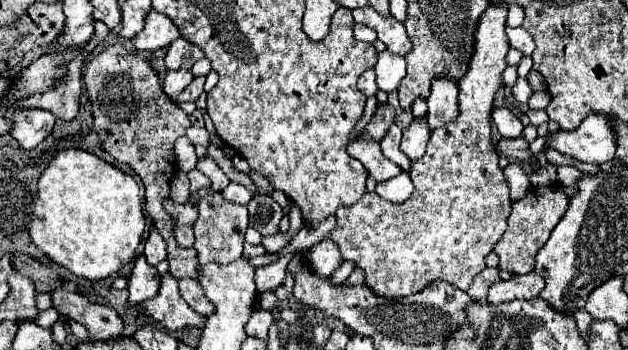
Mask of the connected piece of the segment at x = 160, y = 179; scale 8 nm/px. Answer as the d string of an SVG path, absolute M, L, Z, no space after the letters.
M110 45L98 57L94 57L86 67L84 83L92 101L94 129L100 137L102 149L108 151L116 161L130 165L146 187L146 211L166 241L170 273L176 279L196 279L196 251L184 249L176 243L172 233L174 221L162 209L162 201L168 197L168 185L176 173L174 141L190 127L188 115L170 97L166 97L150 63L136 53L126 51L122 45Z

